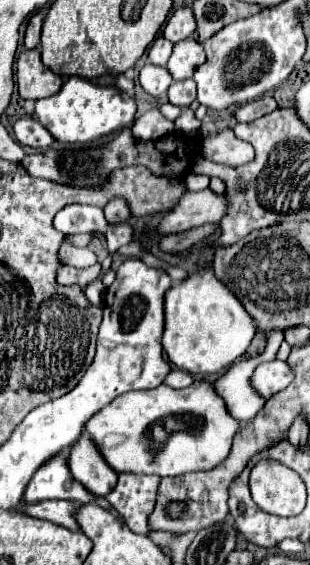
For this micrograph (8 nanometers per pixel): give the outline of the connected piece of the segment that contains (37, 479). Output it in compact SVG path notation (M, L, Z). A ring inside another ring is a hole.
M62 451L54 455L36 475L30 479L24 499L28 503L44 501L44 499L66 499L80 503L94 503L98 495L90 493L82 483L78 483L68 467L68 455Z

